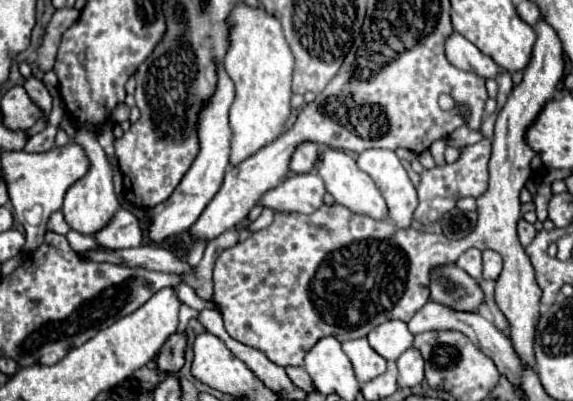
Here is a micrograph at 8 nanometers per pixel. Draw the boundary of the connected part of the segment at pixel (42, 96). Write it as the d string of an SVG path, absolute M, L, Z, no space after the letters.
M30 76L30 78L26 80L24 88L26 88L28 96L32 98L32 102L42 110L44 118L48 120L48 114L50 114L50 110L52 110L52 96L48 94L46 86L44 86L40 80L36 80L34 76Z

